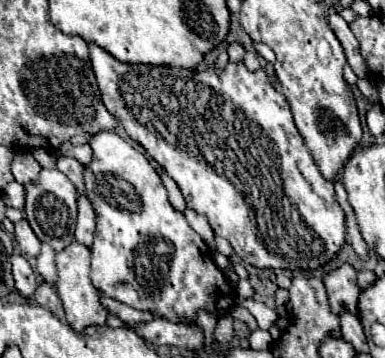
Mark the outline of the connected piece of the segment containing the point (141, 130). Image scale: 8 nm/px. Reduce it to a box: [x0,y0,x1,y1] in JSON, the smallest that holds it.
[90,43,346,271]

